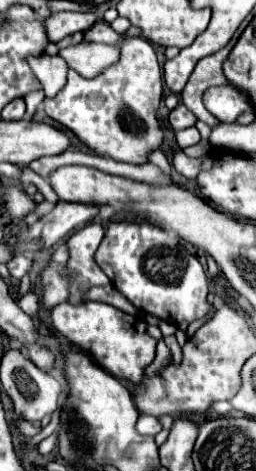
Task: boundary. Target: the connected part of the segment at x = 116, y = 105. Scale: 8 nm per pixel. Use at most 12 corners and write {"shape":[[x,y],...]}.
{"shape":[[148,39],[94,79],[68,71],[44,111],[98,155],[144,165],[164,143],[162,73]]}

